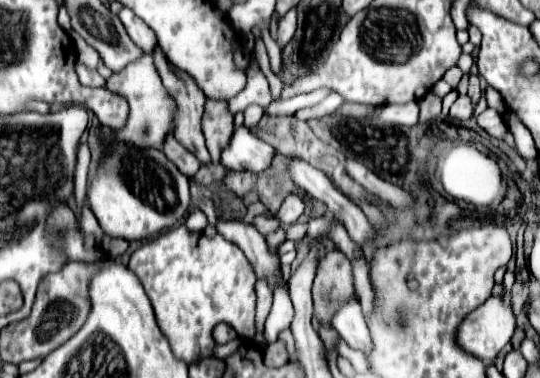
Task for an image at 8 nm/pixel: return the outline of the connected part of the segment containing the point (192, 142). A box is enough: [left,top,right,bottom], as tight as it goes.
[154,49,210,165]

